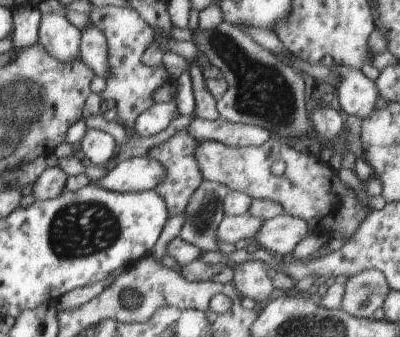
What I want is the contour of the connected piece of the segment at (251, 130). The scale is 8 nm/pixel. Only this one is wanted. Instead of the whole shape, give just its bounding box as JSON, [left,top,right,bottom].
[186,116,272,149]

